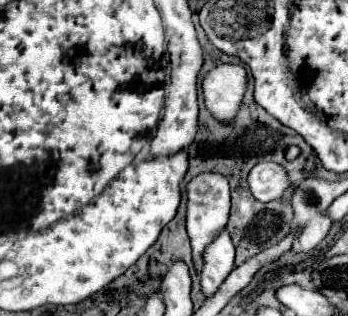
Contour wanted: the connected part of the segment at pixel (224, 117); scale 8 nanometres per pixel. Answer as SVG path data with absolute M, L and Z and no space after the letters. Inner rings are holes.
M218 63L202 79L202 91L208 111L222 123L236 117L246 91L246 71L242 65Z

